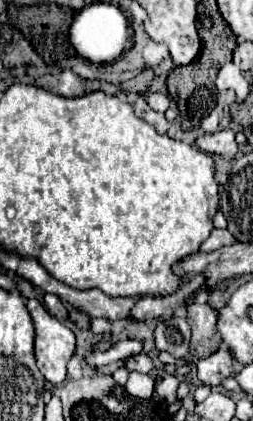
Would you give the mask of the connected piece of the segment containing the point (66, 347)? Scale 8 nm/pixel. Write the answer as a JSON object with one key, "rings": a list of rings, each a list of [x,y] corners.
{"rings":[[[29,299],[27,309],[35,323],[37,367],[49,383],[59,385],[65,381],[65,365],[75,351],[75,335],[69,327],[51,317],[37,299]]]}

